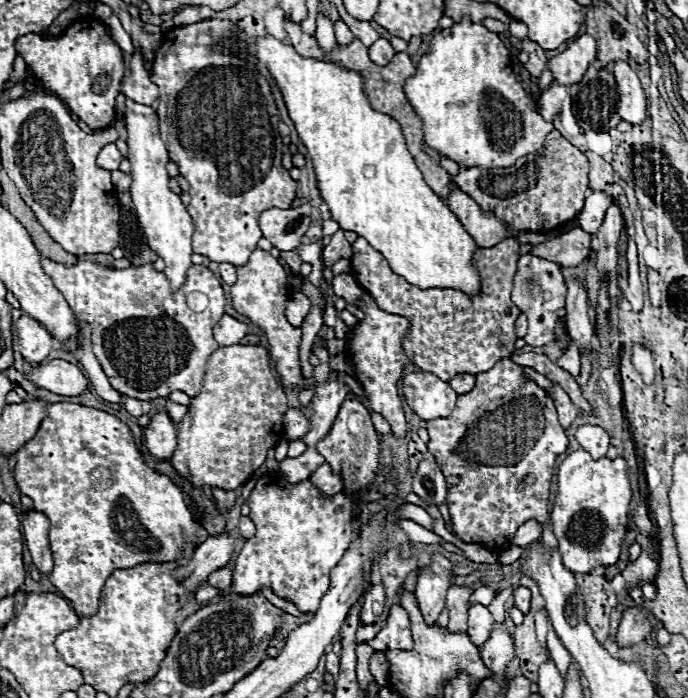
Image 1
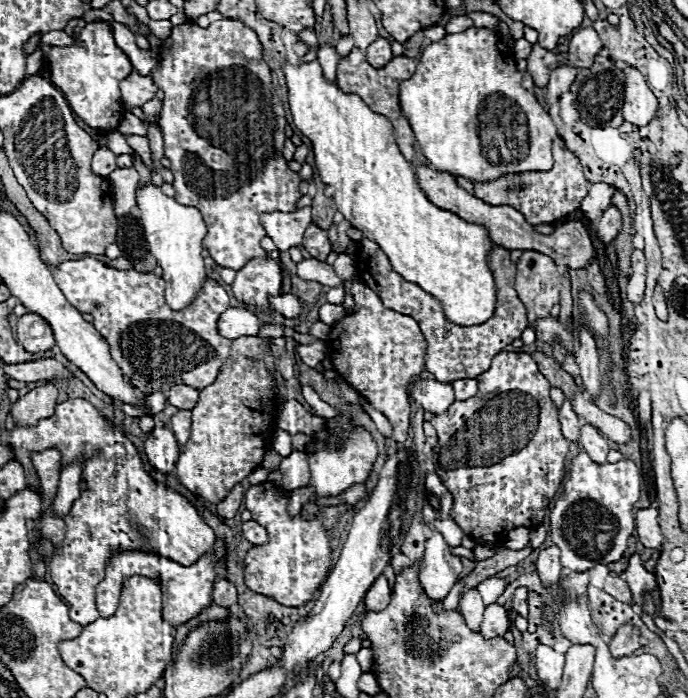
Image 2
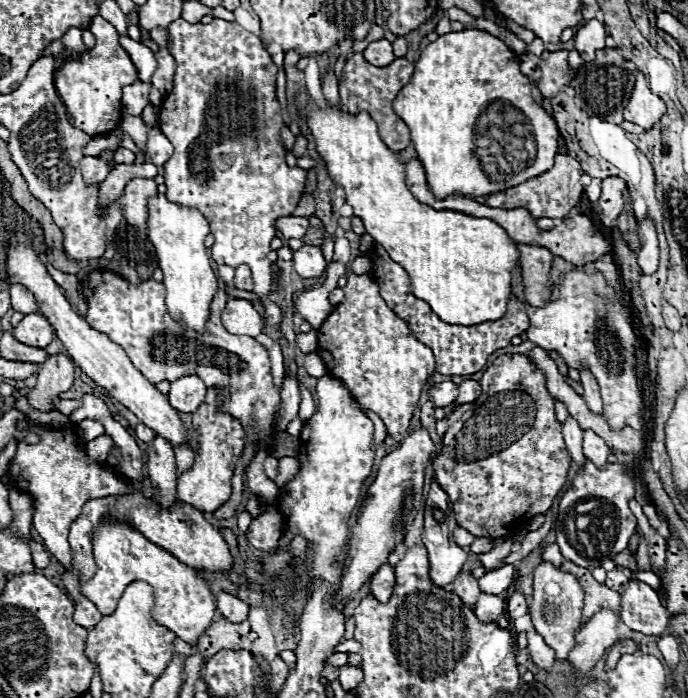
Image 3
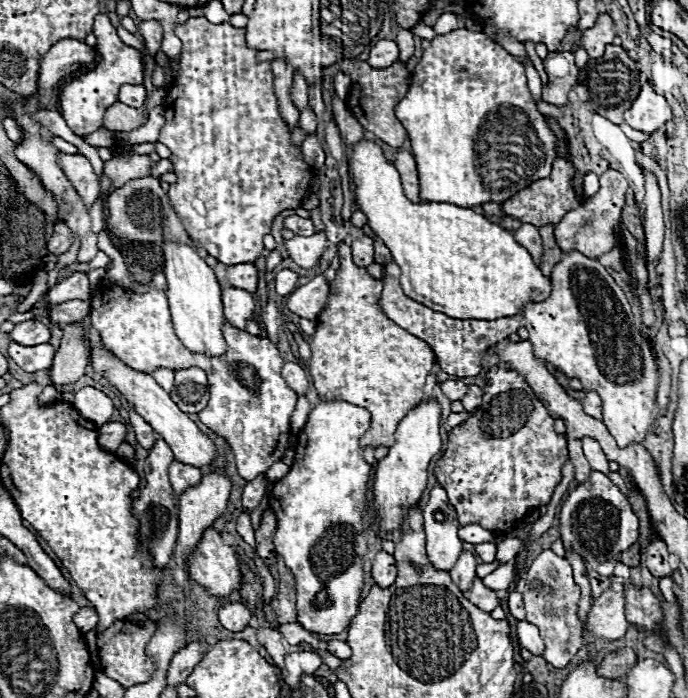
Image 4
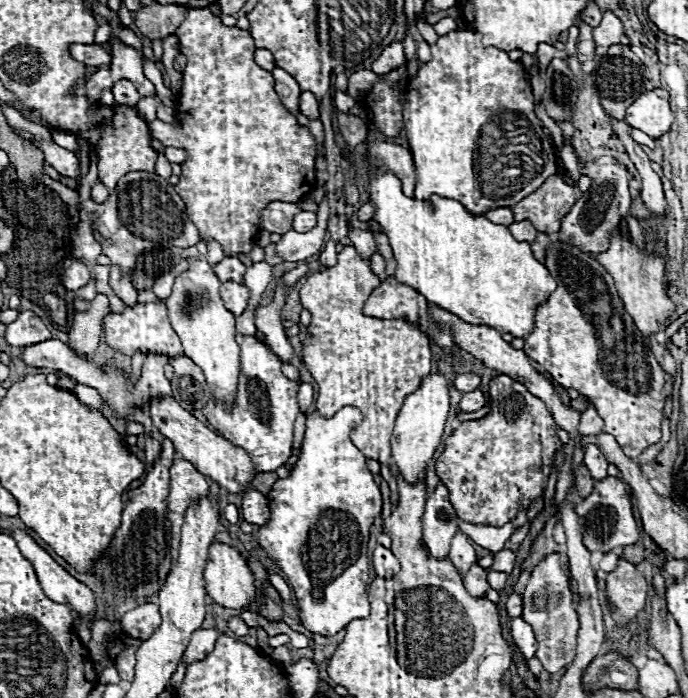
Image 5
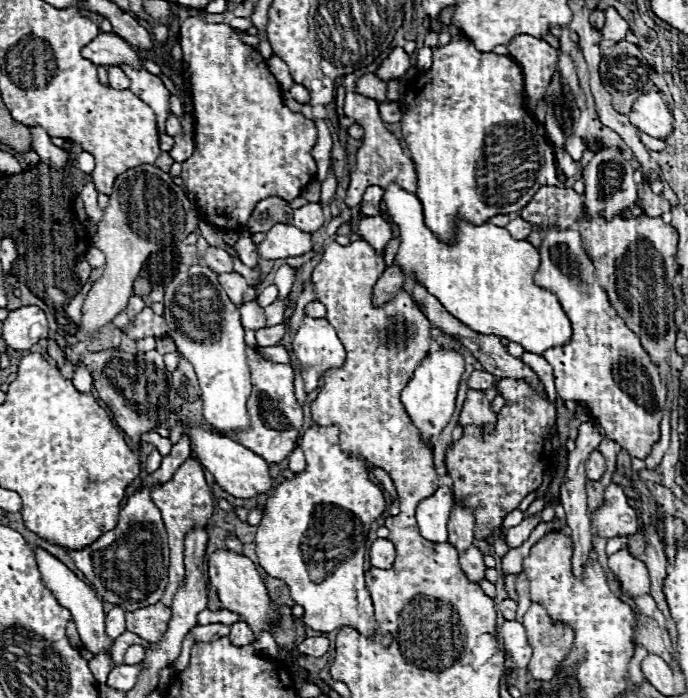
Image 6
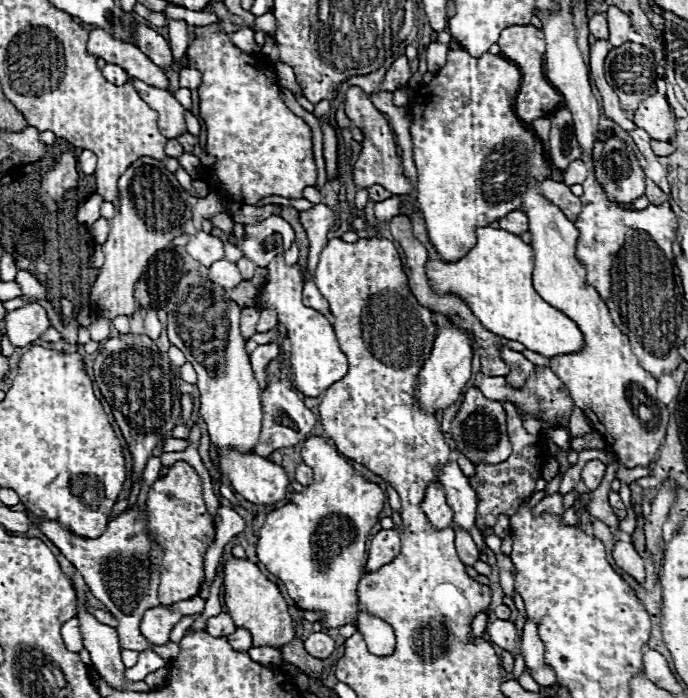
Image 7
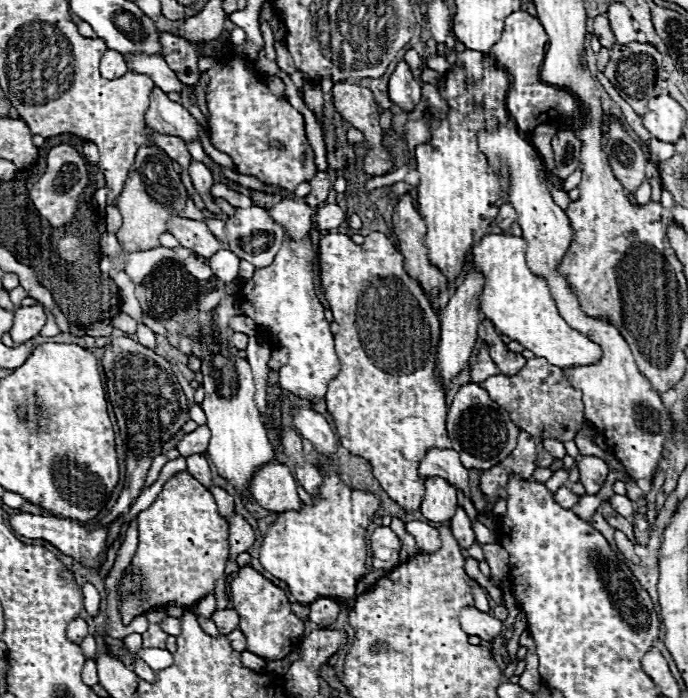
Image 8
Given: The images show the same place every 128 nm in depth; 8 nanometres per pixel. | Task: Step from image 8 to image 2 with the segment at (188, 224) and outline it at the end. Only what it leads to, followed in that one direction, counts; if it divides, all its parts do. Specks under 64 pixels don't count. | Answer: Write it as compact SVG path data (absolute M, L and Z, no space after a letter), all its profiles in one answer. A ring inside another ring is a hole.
M270 256L254 258L244 268L238 270L236 280L232 282L234 298L256 306L264 312L276 312L270 304L270 296L280 296L282 288L282 268Z

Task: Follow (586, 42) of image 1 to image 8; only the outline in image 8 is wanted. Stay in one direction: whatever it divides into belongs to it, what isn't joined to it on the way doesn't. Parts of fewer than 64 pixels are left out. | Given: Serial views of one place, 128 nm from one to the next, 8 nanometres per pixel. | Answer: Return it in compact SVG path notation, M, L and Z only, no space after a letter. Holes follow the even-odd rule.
M620 2L610 4L608 20L610 20L612 32L614 32L618 44L636 42L636 34L638 32L632 28L632 16L630 16L630 12L628 12L628 8L624 4L620 4Z

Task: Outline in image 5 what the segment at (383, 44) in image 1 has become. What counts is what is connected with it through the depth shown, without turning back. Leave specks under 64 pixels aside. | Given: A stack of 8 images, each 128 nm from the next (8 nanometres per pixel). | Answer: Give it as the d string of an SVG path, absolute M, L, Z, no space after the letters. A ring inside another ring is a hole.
M392 42L388 44L382 54L372 62L372 70L376 74L388 74L390 70L396 70L398 66L404 64L404 50L402 50L402 44L400 42Z

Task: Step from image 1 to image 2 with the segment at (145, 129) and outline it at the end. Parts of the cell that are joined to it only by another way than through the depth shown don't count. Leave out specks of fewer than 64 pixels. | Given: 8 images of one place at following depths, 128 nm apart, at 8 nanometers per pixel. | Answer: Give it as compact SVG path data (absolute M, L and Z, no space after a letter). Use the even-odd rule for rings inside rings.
M154 98L154 100L150 100L150 102L146 102L144 106L140 106L140 108L142 108L142 112L144 112L142 122L144 122L144 126L146 126L146 128L148 128L148 126L152 126L152 124L156 124L158 114L160 114L160 106L162 106L162 102L158 102L156 98ZM146 182L136 190L136 204L140 208L140 222L144 226L146 242L150 252L162 266L166 280L166 302L172 310L182 310L196 296L198 288L206 278L204 262L202 262L202 238L206 234L206 224L198 210L192 206L184 206L174 198L166 196L160 186Z

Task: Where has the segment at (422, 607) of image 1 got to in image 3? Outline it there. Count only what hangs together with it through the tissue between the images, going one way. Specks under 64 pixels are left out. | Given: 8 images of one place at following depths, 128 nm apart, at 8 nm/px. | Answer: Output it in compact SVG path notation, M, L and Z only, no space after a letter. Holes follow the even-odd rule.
M432 480L430 484L430 492L428 492L428 500L426 500L426 516L424 516L424 534L422 534L422 542L430 554L430 580L438 586L438 588L446 588L450 582L454 582L454 578L460 574L464 562L466 562L466 552L454 544L452 540L452 532L456 528L456 520L454 520L454 512L450 506L450 498L448 494L438 486L436 480Z

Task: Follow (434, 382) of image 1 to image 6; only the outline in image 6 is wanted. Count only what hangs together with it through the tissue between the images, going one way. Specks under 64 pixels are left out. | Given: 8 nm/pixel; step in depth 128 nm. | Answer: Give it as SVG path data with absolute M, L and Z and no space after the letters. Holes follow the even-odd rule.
M474 370L468 378L468 388L470 390L486 390L490 384L492 384L494 376L490 376L488 372L484 370Z

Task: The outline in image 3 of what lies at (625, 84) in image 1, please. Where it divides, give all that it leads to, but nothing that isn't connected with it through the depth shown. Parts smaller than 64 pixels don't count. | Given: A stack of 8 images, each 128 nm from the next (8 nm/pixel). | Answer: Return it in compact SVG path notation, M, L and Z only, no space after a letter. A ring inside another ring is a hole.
M636 72L636 84L634 84L630 102L624 110L624 120L638 124L644 130L650 130L652 124L658 122L664 112L666 112L666 104L662 102L662 98L652 94L646 78L640 72Z

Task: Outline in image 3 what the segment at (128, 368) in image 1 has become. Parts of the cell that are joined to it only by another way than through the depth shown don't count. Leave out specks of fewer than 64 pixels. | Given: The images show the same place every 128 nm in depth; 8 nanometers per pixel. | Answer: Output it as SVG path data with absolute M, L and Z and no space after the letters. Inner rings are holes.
M92 270L82 280L82 294L90 304L86 322L122 346L136 370L140 370L150 384L158 384L162 380L174 382L174 378L182 378L186 374L202 378L208 388L220 384L222 388L230 390L232 398L224 402L224 410L244 424L248 432L248 446L254 446L254 452L262 450L266 440L268 446L272 446L272 432L276 426L274 418L280 410L280 394L272 384L270 358L260 342L250 336L230 334L222 326L220 314L230 300L222 288L218 288L210 302L210 316L204 334L184 328L168 314L164 304L164 284L152 278L142 280L140 284L132 284L120 274Z

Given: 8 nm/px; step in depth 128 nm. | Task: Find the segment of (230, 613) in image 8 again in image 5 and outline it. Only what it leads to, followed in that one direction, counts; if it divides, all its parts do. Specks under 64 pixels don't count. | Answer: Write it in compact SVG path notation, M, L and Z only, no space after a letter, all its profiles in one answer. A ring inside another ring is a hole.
M202 628L196 630L182 656L182 662L186 666L190 666L190 664L206 658L206 654L210 654L210 650L214 650L214 642L218 640L218 636L220 636L220 632L216 632L216 630L202 630Z

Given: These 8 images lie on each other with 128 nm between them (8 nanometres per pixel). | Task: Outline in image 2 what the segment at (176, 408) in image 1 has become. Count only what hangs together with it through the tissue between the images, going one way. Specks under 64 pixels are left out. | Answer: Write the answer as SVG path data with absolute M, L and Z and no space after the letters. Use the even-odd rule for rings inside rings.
M178 410L172 416L172 420L170 420L170 426L172 426L172 430L174 430L180 446L184 446L186 440L190 438L190 420L192 420L190 418L190 410Z

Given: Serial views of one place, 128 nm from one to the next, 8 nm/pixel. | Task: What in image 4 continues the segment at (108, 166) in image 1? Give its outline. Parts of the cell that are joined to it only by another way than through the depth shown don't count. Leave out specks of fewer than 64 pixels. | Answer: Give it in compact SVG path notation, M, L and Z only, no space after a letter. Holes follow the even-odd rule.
M60 154L58 164L66 170L66 176L74 182L74 188L82 194L86 206L92 206L100 194L100 178L94 174L88 158L82 154Z

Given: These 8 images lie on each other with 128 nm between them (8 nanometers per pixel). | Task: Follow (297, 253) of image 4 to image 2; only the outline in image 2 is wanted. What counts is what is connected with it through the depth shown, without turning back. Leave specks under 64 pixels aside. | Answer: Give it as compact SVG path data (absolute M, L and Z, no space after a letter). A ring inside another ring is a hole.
M302 260L298 264L298 276L304 280L316 280L328 288L336 288L340 284L344 284L342 278L336 276L334 268L326 262L318 262L318 260Z

